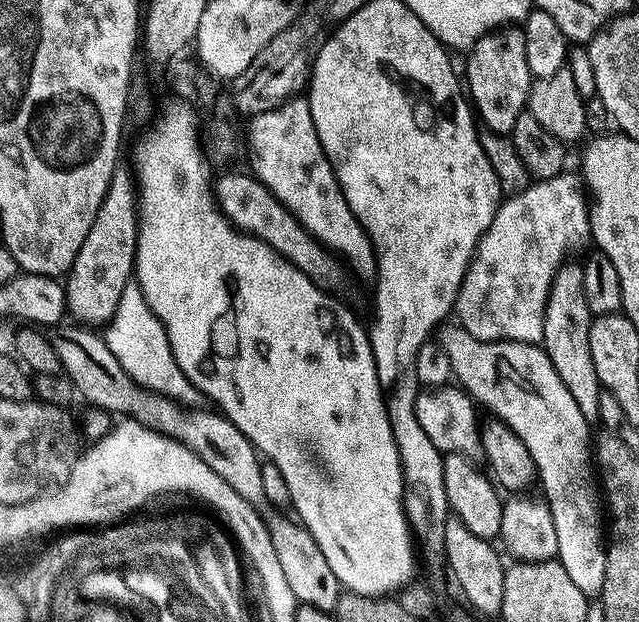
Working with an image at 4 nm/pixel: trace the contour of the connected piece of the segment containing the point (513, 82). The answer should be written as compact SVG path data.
M502 27L483 35L468 50L463 69L463 81L467 86L467 97L484 128L512 134L515 119L526 112L529 104L531 78L527 67L527 43L525 30L521 27Z

